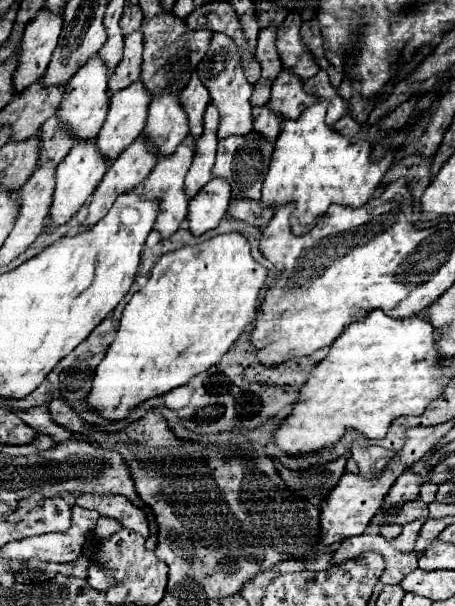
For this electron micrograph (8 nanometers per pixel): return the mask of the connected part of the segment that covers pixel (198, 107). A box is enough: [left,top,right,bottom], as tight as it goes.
[180,71,210,137]

